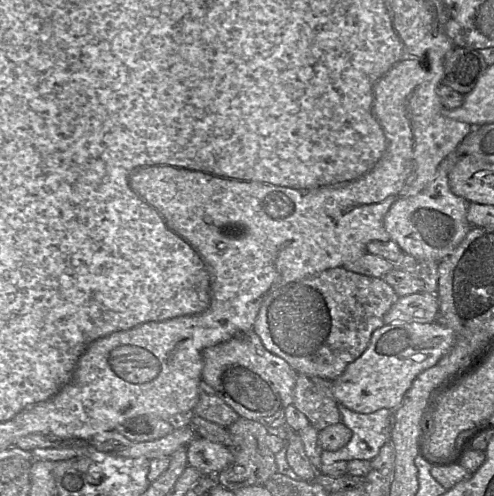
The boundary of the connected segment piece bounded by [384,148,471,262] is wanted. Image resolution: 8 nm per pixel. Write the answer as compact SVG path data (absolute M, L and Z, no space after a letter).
M457 148L441 162L434 180L424 190L396 201L385 215L385 229L403 253L439 262L450 255L469 232L471 225L467 221L467 212L470 202L455 195L449 186L449 174L461 156Z

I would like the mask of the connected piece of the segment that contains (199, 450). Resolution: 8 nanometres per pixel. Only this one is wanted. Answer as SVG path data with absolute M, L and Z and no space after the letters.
M196 436L186 446L187 464L201 475L213 475L226 468L232 455L225 445Z

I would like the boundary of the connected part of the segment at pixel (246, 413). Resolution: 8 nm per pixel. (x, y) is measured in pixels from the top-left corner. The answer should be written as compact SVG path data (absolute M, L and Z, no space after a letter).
M253 330L238 332L228 341L204 349L202 358L202 381L211 386L241 418L274 428L286 426L285 408L293 404L298 373L284 359L269 352Z

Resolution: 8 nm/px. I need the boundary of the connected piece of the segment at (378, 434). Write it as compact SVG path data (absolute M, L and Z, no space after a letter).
M337 402L341 414L341 422L351 431L350 441L337 451L322 451L322 464L332 464L336 461L354 459L371 461L376 457L381 447L391 440L394 426L394 410L380 409L362 414L348 409Z

